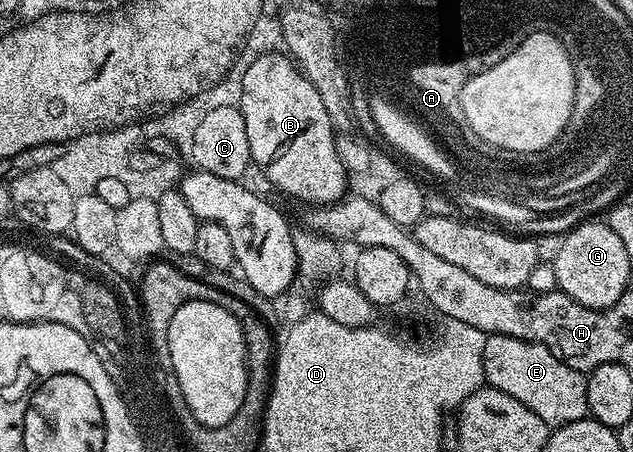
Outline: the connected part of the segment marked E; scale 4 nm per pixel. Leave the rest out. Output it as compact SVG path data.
M489 334L484 339L483 358L485 383L526 405L550 428L565 426L589 415L587 377L581 371L570 368L545 345Z

